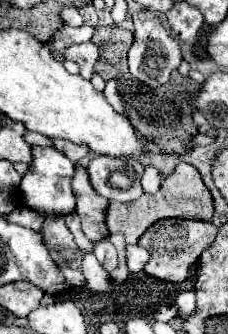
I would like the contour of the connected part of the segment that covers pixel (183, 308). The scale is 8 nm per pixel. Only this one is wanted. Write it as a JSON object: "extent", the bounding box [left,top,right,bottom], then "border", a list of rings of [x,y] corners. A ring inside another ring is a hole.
{"extent":[175,291,195,317],"border":[[[193,291],[179,293],[177,299],[175,299],[175,309],[177,309],[177,315],[179,317],[191,315],[195,311],[195,293]]]}

